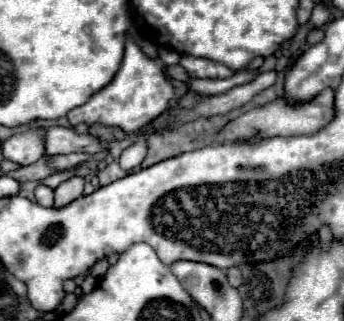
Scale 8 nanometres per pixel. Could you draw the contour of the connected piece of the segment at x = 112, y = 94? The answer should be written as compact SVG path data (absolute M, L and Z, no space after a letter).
M135 27L129 29L129 39L125 43L125 57L113 81L103 89L99 89L95 95L91 95L91 99L85 105L69 111L67 119L71 121L71 125L103 123L103 125L117 125L125 133L131 133L149 125L163 111L167 111L169 99L173 99L173 85L167 81L163 67L159 67L137 47L133 35L135 35Z

